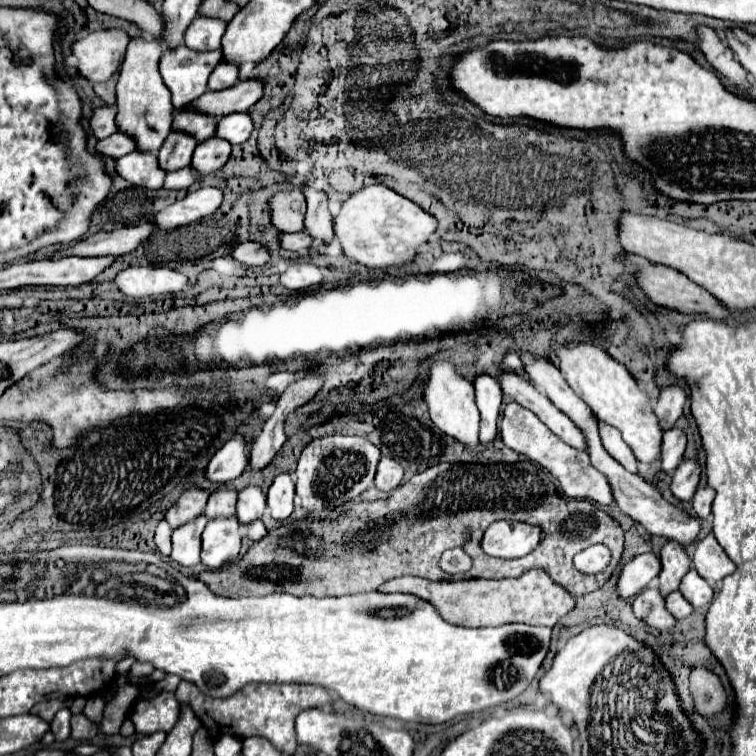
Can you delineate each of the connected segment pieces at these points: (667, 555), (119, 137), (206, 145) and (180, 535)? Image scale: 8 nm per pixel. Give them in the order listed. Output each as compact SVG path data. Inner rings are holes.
M665 541L659 557L661 557L661 565L663 565L661 575L657 579L659 591L671 593L671 591L679 589L683 575L691 569L691 559L689 559L687 551L675 541Z
M113 133L111 137L97 141L95 151L97 151L99 155L103 155L103 157L119 159L119 157L135 151L135 143L131 141L131 137L127 137L127 135L123 135L123 133Z
M203 141L203 145L195 147L191 169L197 173L197 177L205 177L217 169L221 169L231 155L231 145L227 141Z
M201 513L197 519L179 525L173 535L173 551L171 551L171 559L177 561L183 567L193 567L199 563L199 555L201 555L201 533L207 525L207 517L205 513Z

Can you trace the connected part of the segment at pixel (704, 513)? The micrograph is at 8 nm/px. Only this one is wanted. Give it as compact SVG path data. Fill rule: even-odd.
M699 487L695 497L693 497L693 509L699 519L709 519L711 517L711 503L713 503L715 491L711 487Z

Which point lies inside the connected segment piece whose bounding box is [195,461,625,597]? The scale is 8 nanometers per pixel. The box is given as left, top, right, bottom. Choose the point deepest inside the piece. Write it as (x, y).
(406, 533)

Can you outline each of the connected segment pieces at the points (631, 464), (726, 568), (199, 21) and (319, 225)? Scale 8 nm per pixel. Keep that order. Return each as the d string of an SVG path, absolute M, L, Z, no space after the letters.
M597 419L597 425L599 425L601 443L603 443L603 447L607 449L607 453L609 453L615 461L619 461L627 471L637 473L637 459L635 459L633 451L627 447L627 443L621 439L621 433L619 433L615 427L611 427L611 425L607 425L607 423L603 423L603 421L599 421L599 419Z
M707 535L697 543L693 555L693 567L711 585L717 585L723 577L735 571L735 563L729 561L729 557L725 555L725 551L721 549L721 545L715 541L713 535Z
M195 17L195 21L189 25L185 33L185 45L197 53L221 49L221 37L225 33L225 27L227 23L223 21L211 21L209 17Z
M303 187L301 189L307 199L307 215L305 215L305 231L323 245L329 245L333 241L333 217L327 209L327 195L323 191Z

